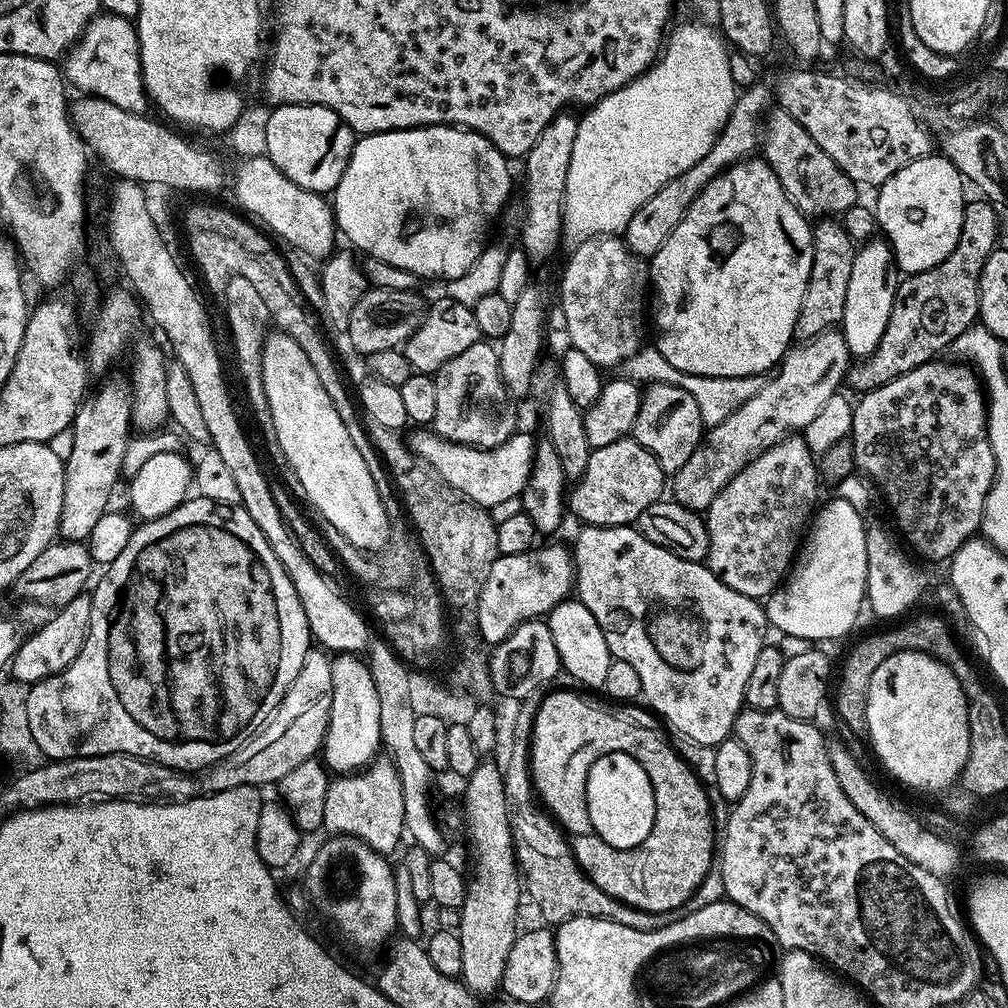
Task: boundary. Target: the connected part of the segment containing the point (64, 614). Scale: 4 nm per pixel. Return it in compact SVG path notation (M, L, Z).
M84 594L78 595L69 604L61 607L59 612L60 616L54 617L37 636L32 636L29 640L27 637L16 651L10 673L12 672L14 679L21 680L16 681L21 685L31 686L51 676L59 676L75 662L80 651L84 649L92 617L91 599Z

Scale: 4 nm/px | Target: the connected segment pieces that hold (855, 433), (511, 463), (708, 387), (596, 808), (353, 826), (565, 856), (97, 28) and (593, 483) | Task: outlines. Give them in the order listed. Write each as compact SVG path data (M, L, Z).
M933 358L927 364L918 366L906 374L886 382L882 387L875 388L872 392L863 393L859 397L860 401L856 400L852 409L853 422L850 443L852 442L852 456L856 459L857 466L880 487L880 492L884 495L884 500L888 503L888 508L892 511L897 526L900 527L901 533L899 532L899 535L903 537L906 544L906 539L908 539L909 545L907 544L907 547L913 553L921 552L928 560L947 561L968 540L973 539L981 531L986 498L996 480L996 459L994 458L994 450L988 441L988 409L985 389L982 387L979 375L967 363L956 363L960 364L947 364L944 358Z
M416 430L413 436L407 437L408 447L417 458L429 464L437 474L447 482L455 492L460 493L466 500L472 501L480 508L496 510L499 504L508 504L512 499L519 497L523 493L524 487L528 484L528 479L532 473L532 459L536 453L537 441L532 440L532 436L524 430L517 431L515 436L511 436L507 442L500 444L497 448L469 448L465 444L454 444L449 440L444 440L436 435L432 430Z
M648 344L641 347L631 358L617 365L617 375L621 379L632 380L641 386L650 384L662 384L677 386L678 389L685 390L695 398L698 403L699 412L705 427L712 427L724 421L726 417L733 413L738 406L745 404L750 397L760 389L761 379L754 376L702 376L690 375L677 367L670 365L666 358L655 345Z
M607 753L594 766L586 782L592 831L610 846L621 850L639 848L655 824L655 796L651 778L630 753Z
M391 762L380 763L373 763L369 770L361 771L359 774L346 774L331 781L328 797L324 803L324 828L327 831L344 832L340 834L368 844L375 852L389 854L388 852L394 851L399 846L400 839L405 839L406 806L403 805L403 786L395 765Z
M520 800L511 805L512 843L516 846L516 862L522 873L526 892L532 895L536 908L552 923L559 926L574 918L598 918L618 922L622 926L630 926L630 930L653 932L663 928L666 920L655 912L639 912L628 904L610 898L594 882L590 882L587 874L580 869L574 858L572 845L563 828L552 819L539 803L531 804L528 800Z
M96 15L79 40L72 45L64 62L62 68L67 83L77 84L81 93L114 102L114 106L122 106L122 110L141 114L149 111L150 101L144 89L140 65L140 43L133 21L121 16Z
M625 438L610 442L610 446L593 448L582 482L573 488L576 489L567 493L566 508L581 520L581 525L623 528L635 525L638 517L665 495L666 474L650 450L634 439Z

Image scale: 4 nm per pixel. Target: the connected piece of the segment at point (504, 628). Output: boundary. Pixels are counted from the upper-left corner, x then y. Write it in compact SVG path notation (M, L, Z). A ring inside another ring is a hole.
M560 544L537 547L518 556L499 556L484 584L474 609L484 639L497 645L507 640L521 624L544 618L569 599L574 588L574 556Z

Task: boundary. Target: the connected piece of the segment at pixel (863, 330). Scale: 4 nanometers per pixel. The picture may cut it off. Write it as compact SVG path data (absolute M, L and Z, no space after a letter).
M877 238L869 244L859 245L850 273L850 287L846 290L846 310L842 321L849 357L869 356L886 330L898 295L898 280L897 277L888 276L891 272L894 272L894 257L887 240Z

